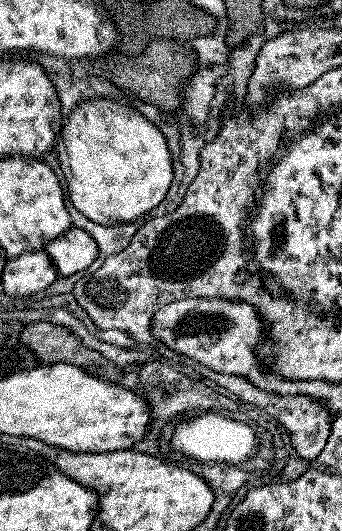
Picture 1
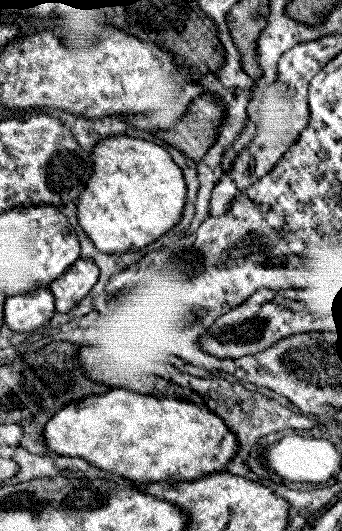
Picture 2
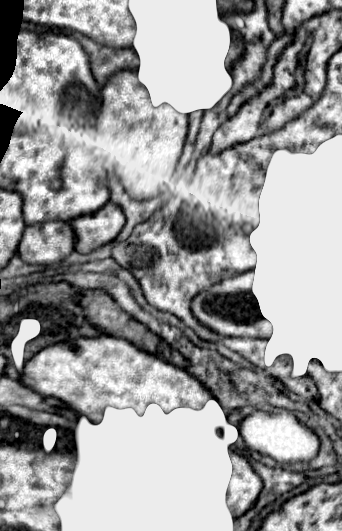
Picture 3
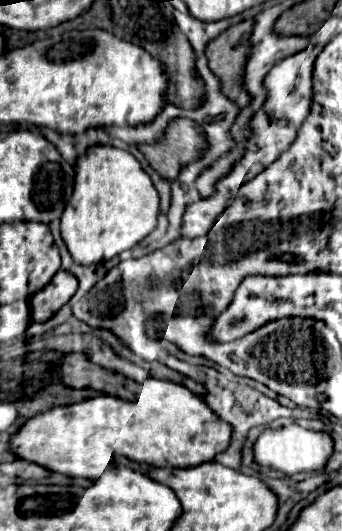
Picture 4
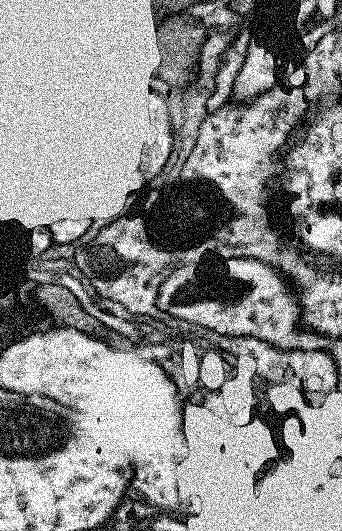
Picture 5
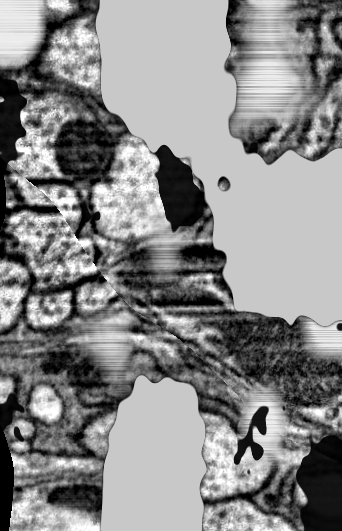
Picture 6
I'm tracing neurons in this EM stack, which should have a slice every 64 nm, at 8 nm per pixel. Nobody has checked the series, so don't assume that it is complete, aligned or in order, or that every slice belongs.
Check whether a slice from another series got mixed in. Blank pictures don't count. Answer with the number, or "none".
none

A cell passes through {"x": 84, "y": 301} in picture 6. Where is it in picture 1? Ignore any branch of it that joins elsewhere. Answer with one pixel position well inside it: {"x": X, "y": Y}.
{"x": 77, "y": 250}

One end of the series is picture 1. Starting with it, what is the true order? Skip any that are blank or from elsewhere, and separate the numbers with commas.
1, 5, 3, 2, 4, 6

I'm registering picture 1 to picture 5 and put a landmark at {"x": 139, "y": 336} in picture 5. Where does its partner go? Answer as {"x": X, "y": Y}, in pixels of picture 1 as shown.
{"x": 138, "y": 363}

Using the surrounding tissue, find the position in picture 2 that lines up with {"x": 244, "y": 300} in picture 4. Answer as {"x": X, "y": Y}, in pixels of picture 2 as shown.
{"x": 256, "y": 305}

